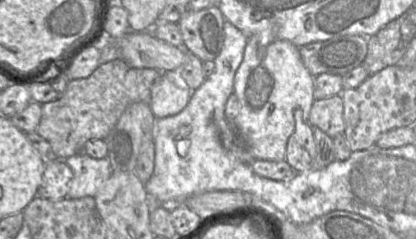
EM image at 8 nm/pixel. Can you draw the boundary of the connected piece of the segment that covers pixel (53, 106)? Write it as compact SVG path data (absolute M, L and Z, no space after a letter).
M122 58L100 64L89 77L70 80L60 99L42 104L42 115L36 132L49 142L56 159L65 160L70 156L82 153L88 141L105 140L129 105L135 102L149 104L152 85L162 74L153 68L133 68Z

